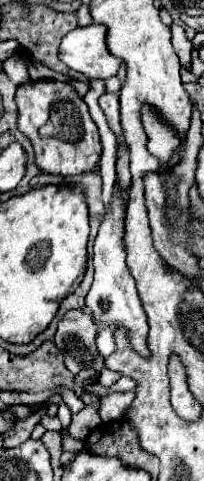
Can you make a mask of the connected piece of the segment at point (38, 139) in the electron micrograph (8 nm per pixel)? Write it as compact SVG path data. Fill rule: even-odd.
M30 81L16 91L18 129L30 139L36 155L36 165L42 173L80 175L98 169L102 143L98 127L84 103L70 83L60 81Z

